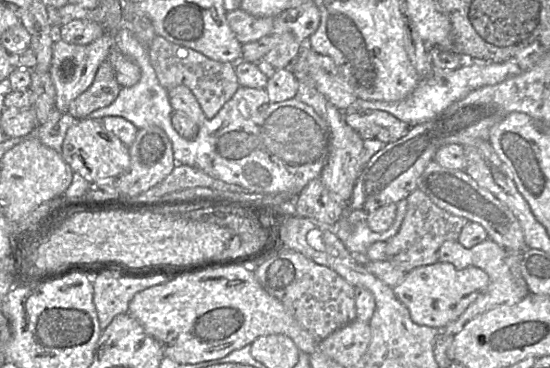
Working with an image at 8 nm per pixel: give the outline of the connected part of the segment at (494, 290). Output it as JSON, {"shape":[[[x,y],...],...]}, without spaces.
{"shape":[[[490,239],[472,248],[465,248],[458,241],[448,240],[439,249],[438,262],[450,263],[457,269],[474,266],[483,270],[489,277],[489,284],[486,290],[456,320],[443,327],[446,334],[456,335],[475,317],[499,305],[515,304],[530,293],[525,279],[523,277],[515,278],[512,275],[506,263],[506,249]]]}

